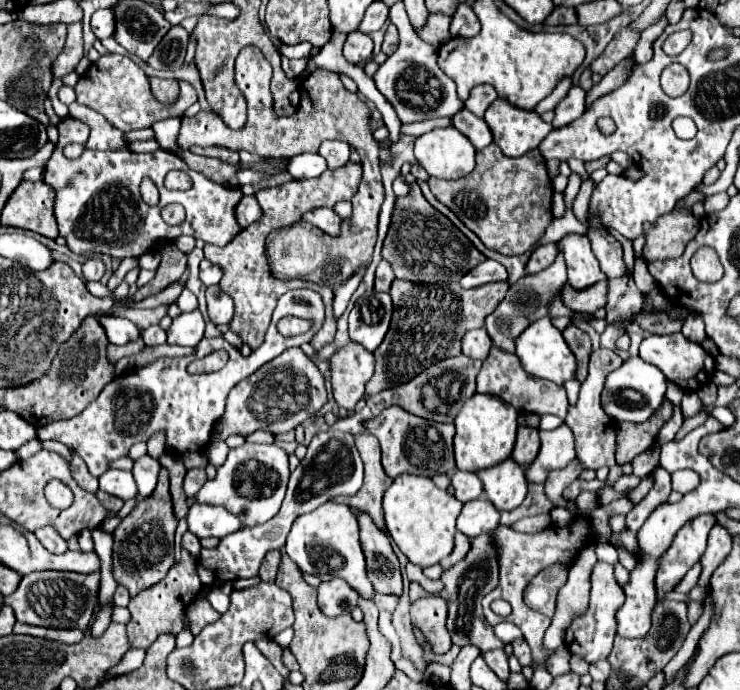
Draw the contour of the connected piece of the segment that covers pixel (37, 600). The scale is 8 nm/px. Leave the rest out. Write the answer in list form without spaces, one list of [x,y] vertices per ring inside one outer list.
[[[31,572],[25,574],[17,586],[17,590],[3,598],[7,606],[13,608],[15,616],[23,624],[47,626],[47,628],[79,628],[89,630],[89,620],[93,616],[93,608],[97,604],[99,592],[99,572],[95,574],[75,574],[75,572]]]

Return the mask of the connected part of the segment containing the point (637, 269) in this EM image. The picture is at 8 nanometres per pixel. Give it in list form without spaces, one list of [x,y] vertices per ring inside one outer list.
[[[635,258],[635,266],[633,266],[633,280],[635,280],[635,284],[637,284],[637,288],[643,292],[643,294],[647,294],[647,292],[651,292],[657,284],[655,284],[655,280],[653,280],[653,276],[649,274],[649,270],[647,270],[647,262],[645,260],[641,260],[641,258]]]

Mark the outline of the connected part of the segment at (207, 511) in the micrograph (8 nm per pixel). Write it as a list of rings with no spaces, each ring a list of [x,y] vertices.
[[[193,504],[189,508],[187,520],[189,520],[189,530],[199,538],[205,538],[205,536],[225,538],[227,534],[241,530],[241,520],[221,506]]]

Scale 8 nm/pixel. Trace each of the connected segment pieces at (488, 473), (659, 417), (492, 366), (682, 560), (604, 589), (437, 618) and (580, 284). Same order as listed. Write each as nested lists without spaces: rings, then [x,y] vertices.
[[[507,458],[497,466],[477,472],[483,482],[485,496],[493,502],[497,510],[513,510],[527,496],[527,480],[523,466]]]
[[[665,400],[659,412],[655,412],[651,420],[643,424],[631,424],[631,422],[619,424],[617,426],[617,460],[633,462],[635,456],[647,452],[655,444],[661,426],[671,416],[673,416],[673,404]]]
[[[497,346],[491,348],[489,358],[483,362],[481,372],[477,374],[477,392],[497,396],[503,402],[511,404],[517,412],[531,412],[531,414],[539,414],[539,416],[541,414],[555,414],[559,418],[565,418],[567,404],[569,404],[563,386],[557,386],[557,384],[543,380],[543,378],[535,378],[535,376],[531,378],[523,370],[523,366],[515,354],[503,352]]]
[[[703,514],[693,518],[677,532],[675,540],[671,542],[671,548],[663,554],[661,566],[657,570],[657,602],[661,602],[667,596],[667,592],[671,592],[677,586],[677,582],[687,574],[687,570],[699,562],[707,546],[707,534],[713,526],[713,514]]]
[[[597,562],[591,570],[591,594],[589,594],[589,608],[583,616],[575,616],[571,626],[565,634],[565,644],[571,654],[579,654],[589,664],[603,660],[609,656],[613,638],[615,638],[615,612],[623,604],[623,588],[617,584],[613,576],[613,566],[607,562]]]
[[[441,596],[419,598],[411,604],[413,626],[421,630],[435,654],[445,654],[451,648],[451,638],[445,628],[447,604]]]
[[[567,234],[559,242],[559,252],[563,252],[565,264],[567,264],[567,274],[569,274],[569,286],[573,290],[583,290],[593,286],[599,280],[605,280],[599,262],[593,256],[591,242],[587,236],[579,234]]]

